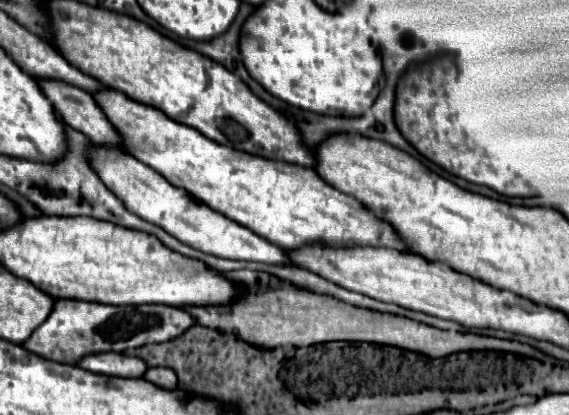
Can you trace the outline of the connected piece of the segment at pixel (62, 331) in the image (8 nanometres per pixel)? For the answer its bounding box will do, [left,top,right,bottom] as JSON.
[22,299,196,365]

